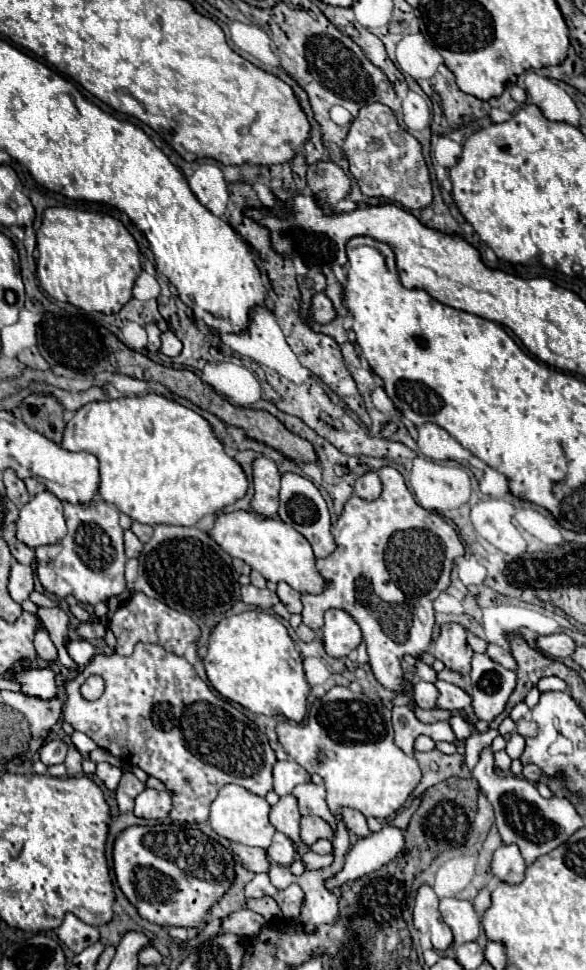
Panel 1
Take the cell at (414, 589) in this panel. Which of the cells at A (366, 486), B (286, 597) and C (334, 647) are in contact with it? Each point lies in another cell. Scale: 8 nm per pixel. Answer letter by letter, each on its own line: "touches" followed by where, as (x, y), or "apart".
A: touches (380, 490)
B: touches (301, 603)
C: touches (348, 615)

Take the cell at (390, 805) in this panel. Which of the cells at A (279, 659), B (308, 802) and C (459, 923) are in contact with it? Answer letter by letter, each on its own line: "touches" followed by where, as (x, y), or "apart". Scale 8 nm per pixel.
A: touches (303, 719)
B: touches (326, 800)
C: apart

